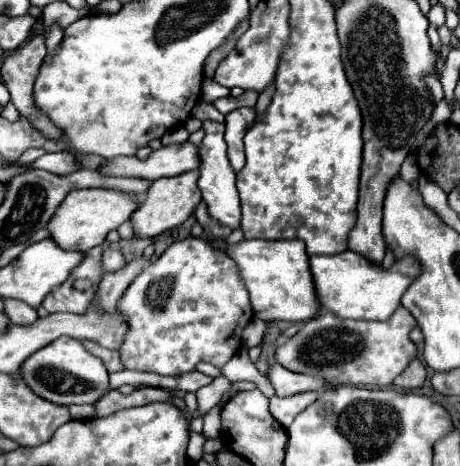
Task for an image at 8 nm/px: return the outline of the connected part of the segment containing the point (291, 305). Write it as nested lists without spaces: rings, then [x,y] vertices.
[[[245,239],[237,245],[229,245],[227,255],[237,263],[239,273],[247,285],[251,307],[255,317],[265,323],[271,321],[289,321],[305,323],[319,315],[317,293],[313,293],[313,277],[309,277],[309,257],[305,253],[303,241],[263,241],[263,239]]]

